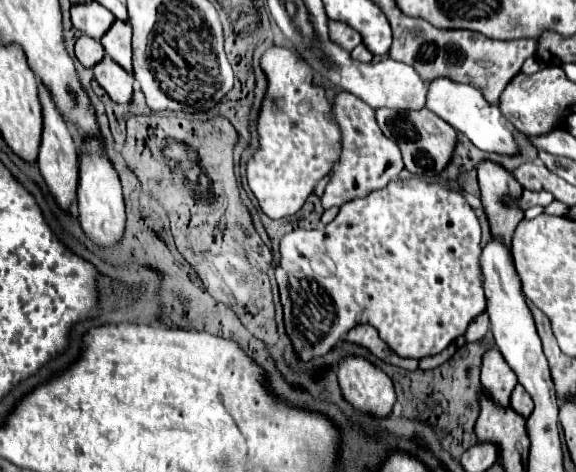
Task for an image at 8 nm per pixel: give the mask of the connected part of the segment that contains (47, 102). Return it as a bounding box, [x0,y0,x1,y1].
[37,81,79,209]

